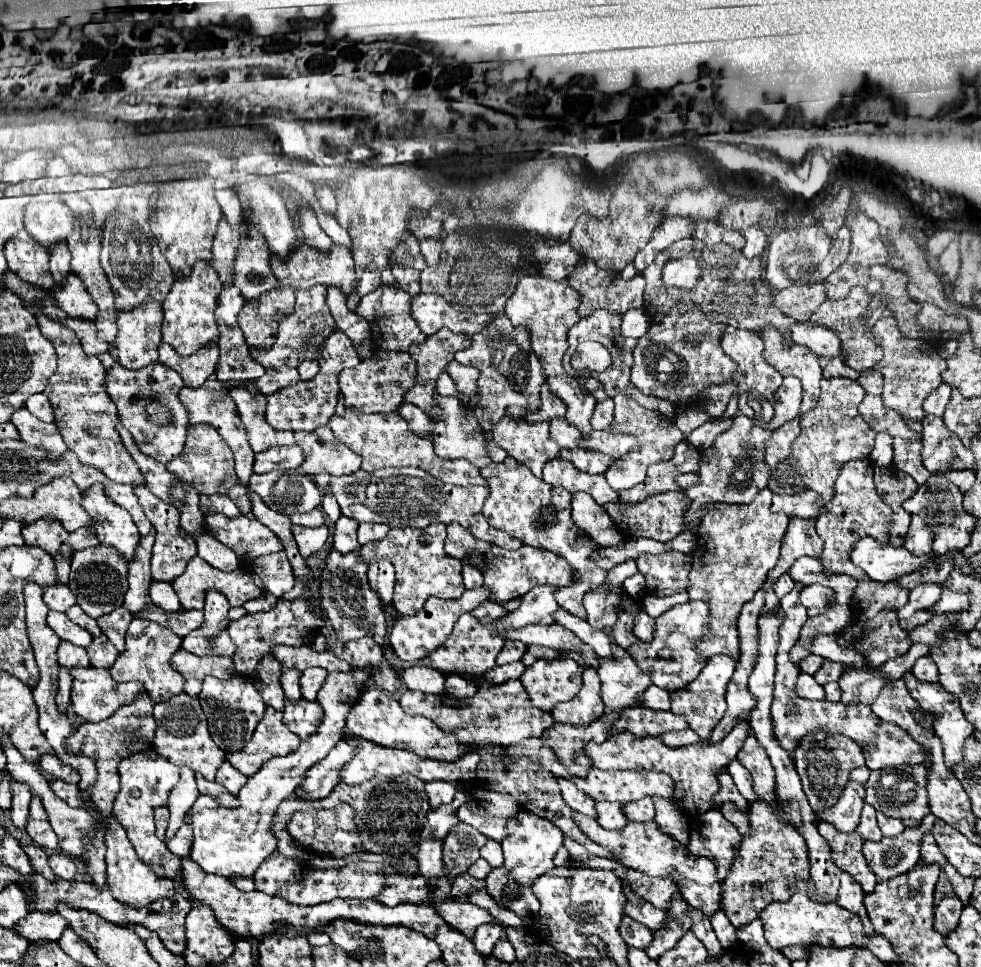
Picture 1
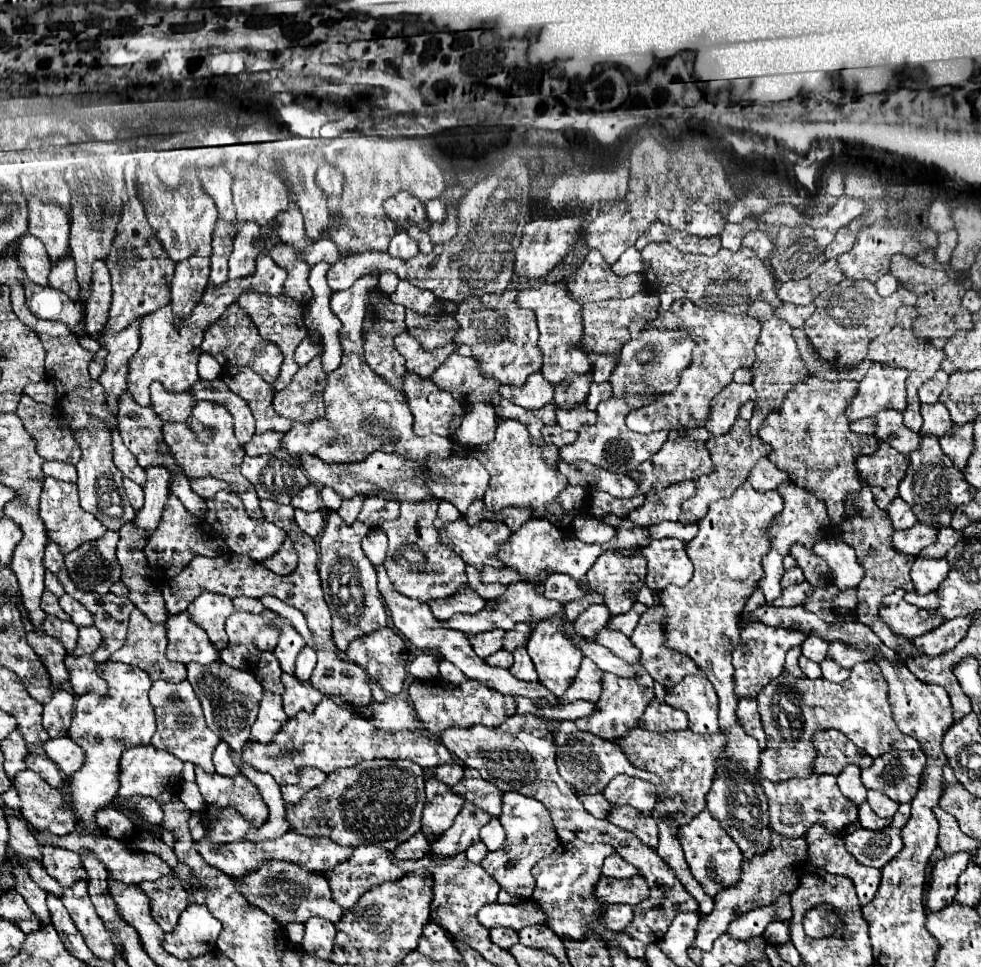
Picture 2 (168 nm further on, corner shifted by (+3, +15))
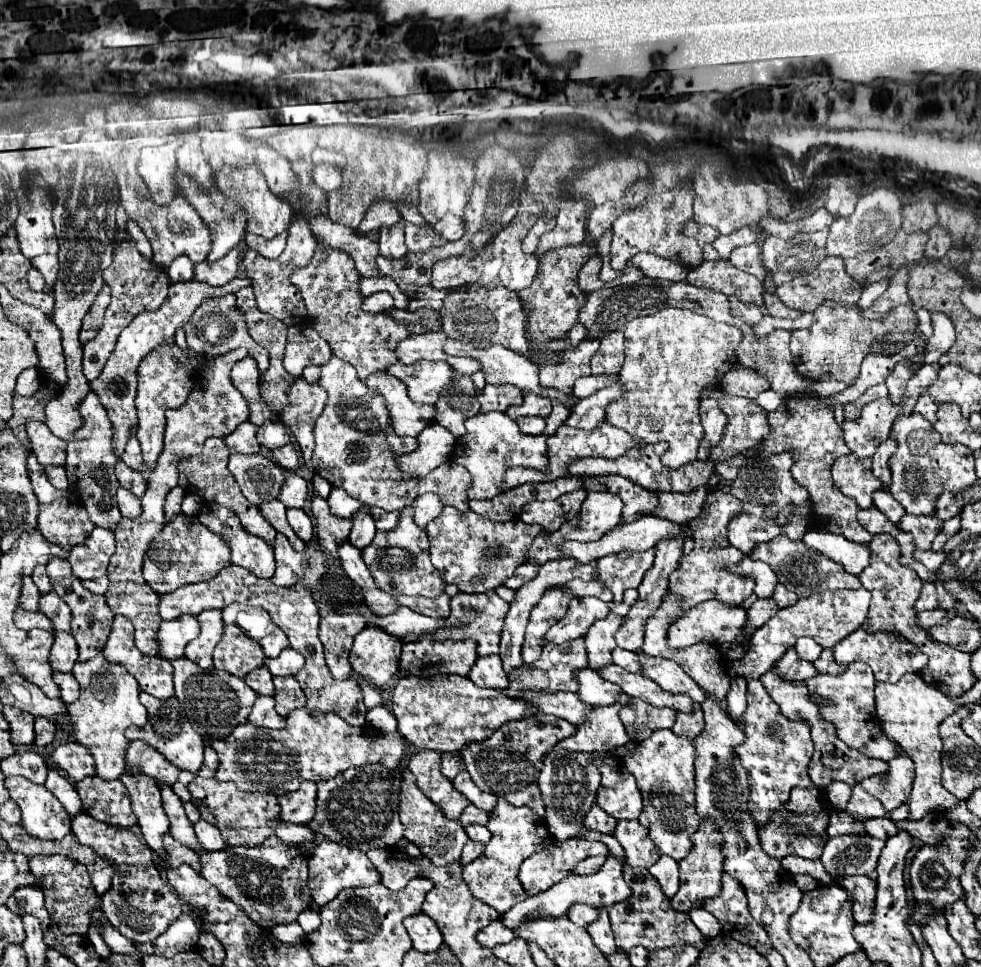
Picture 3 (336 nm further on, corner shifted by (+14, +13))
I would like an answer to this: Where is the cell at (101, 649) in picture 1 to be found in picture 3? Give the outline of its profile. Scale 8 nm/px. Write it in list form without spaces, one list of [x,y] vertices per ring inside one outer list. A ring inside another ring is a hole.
[[[55,633],[55,643],[51,647],[49,663],[53,671],[69,673],[77,663],[77,643],[71,633]]]

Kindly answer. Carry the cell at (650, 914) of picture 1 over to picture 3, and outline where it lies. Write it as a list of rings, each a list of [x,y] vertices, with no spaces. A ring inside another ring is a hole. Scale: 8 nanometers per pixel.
[[[607,855],[607,861],[603,863],[601,871],[597,871],[597,873],[593,873],[593,875],[589,875],[589,877],[569,875],[569,877],[561,879],[561,883],[555,883],[551,889],[547,889],[547,891],[543,891],[543,893],[539,893],[539,895],[535,895],[535,897],[529,897],[529,899],[525,899],[525,901],[521,901],[521,903],[517,903],[511,911],[507,911],[507,913],[501,917],[501,921],[503,921],[509,929],[513,929],[513,927],[521,925],[521,923],[523,923],[531,913],[535,913],[535,911],[545,911],[545,913],[549,913],[549,915],[553,915],[553,917],[561,917],[561,915],[565,915],[565,911],[567,911],[573,903],[585,903],[585,905],[591,905],[591,907],[607,907],[607,909],[609,909],[609,907],[613,907],[615,903],[625,901],[625,899],[631,895],[631,889],[629,889],[629,885],[627,885],[625,879],[623,879],[621,869],[623,869],[621,859],[617,859],[615,855]]]

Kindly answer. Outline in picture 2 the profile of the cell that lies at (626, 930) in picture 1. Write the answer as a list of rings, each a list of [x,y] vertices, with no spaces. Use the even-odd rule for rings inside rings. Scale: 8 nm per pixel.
[[[608,905],[608,909],[604,911],[604,925],[608,925],[608,929],[618,929],[624,931],[624,925],[632,923],[632,907],[628,905]]]

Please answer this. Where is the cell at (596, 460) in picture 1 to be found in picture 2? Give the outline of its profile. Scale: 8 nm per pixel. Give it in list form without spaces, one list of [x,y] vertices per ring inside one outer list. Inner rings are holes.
[[[560,425],[544,427],[542,435],[548,445],[554,445],[558,449],[562,449],[564,445],[572,445],[572,441],[576,441],[576,437],[578,437],[576,431],[564,431],[564,429],[560,429]]]

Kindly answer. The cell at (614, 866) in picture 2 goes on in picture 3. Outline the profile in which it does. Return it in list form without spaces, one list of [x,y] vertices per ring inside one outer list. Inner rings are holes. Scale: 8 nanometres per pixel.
[[[603,855],[583,859],[577,867],[573,867],[573,873],[575,873],[575,875],[591,875],[591,873],[599,871],[599,867],[605,863],[605,859],[607,859],[607,857],[603,857]]]

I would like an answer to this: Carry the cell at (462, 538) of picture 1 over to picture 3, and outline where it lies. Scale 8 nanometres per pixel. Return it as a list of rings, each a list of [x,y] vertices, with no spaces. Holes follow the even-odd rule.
[[[425,493],[425,495],[417,497],[417,499],[411,503],[411,507],[413,507],[413,521],[415,521],[421,529],[425,529],[425,525],[441,513],[443,503],[439,501],[437,495]]]

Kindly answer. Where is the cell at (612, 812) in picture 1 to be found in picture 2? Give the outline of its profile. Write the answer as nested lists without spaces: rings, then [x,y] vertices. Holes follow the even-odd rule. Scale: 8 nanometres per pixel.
[[[614,805],[612,811],[608,811],[606,819],[622,829],[632,831],[637,837],[642,839],[648,847],[656,849],[658,845],[658,827],[651,815],[643,815],[640,811],[628,807],[628,805]]]

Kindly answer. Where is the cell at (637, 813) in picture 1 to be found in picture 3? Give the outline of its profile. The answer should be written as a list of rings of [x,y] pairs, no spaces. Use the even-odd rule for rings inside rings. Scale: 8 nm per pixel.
[[[619,765],[617,771],[611,767],[605,769],[603,785],[597,791],[597,805],[615,819],[631,821],[639,817],[643,809],[641,791],[625,767]]]

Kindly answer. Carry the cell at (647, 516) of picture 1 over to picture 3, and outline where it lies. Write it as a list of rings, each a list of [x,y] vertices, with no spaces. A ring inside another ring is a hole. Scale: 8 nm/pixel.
[[[701,487],[693,493],[659,493],[659,507],[653,515],[673,523],[691,523],[705,503],[709,489]]]

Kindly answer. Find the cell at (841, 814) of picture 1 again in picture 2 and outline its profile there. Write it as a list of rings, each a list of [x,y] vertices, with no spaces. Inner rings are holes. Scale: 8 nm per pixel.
[[[758,775],[758,781],[764,789],[764,795],[770,803],[770,825],[776,833],[782,833],[786,837],[802,837],[814,823],[824,823],[830,833],[842,831],[844,827],[852,825],[852,821],[858,819],[858,807],[854,801],[842,795],[836,775],[810,775],[808,779],[788,779],[780,783],[762,781]]]

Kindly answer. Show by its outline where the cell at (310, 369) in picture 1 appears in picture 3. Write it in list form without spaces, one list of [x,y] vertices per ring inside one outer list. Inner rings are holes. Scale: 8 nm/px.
[[[293,325],[287,329],[283,367],[289,375],[301,377],[307,365],[325,365],[331,355],[331,347],[311,325]]]

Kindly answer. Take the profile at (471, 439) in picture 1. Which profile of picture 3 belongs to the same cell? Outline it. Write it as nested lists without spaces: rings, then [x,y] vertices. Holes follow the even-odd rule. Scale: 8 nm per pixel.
[[[373,373],[365,381],[367,387],[385,397],[385,405],[391,417],[391,427],[397,435],[417,437],[423,427],[433,423],[435,409],[431,405],[413,403],[407,395],[407,387],[389,373]]]

